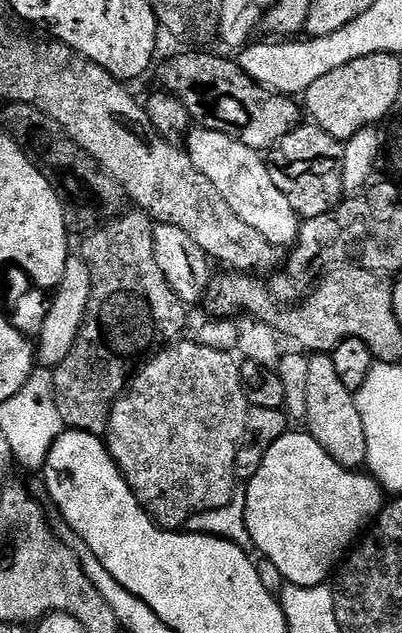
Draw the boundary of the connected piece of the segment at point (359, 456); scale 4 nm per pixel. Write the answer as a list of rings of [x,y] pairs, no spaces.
[[[315,353],[309,358],[309,378],[307,378],[307,418],[305,431],[316,439],[317,444],[339,466],[359,469],[367,462],[367,442],[365,425],[361,425],[361,413],[357,413],[355,396],[334,372],[330,354]]]

